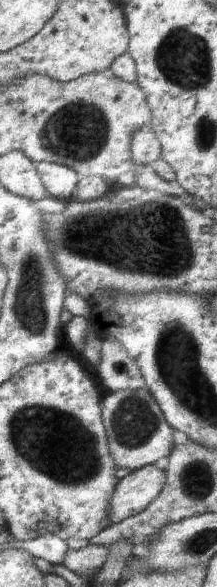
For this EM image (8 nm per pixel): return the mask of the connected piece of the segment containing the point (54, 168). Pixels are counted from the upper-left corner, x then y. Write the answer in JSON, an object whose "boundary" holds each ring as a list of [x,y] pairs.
{"boundary":[[[39,162],[37,170],[52,197],[64,202],[75,198],[81,177],[73,168],[53,162]]]}

